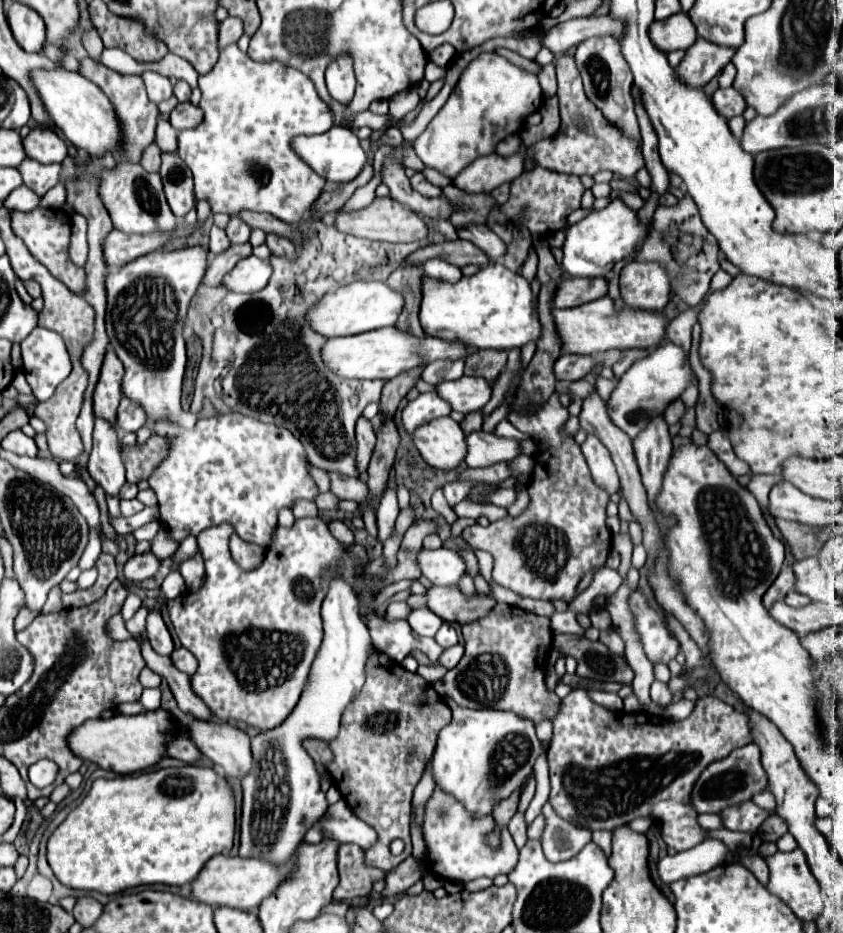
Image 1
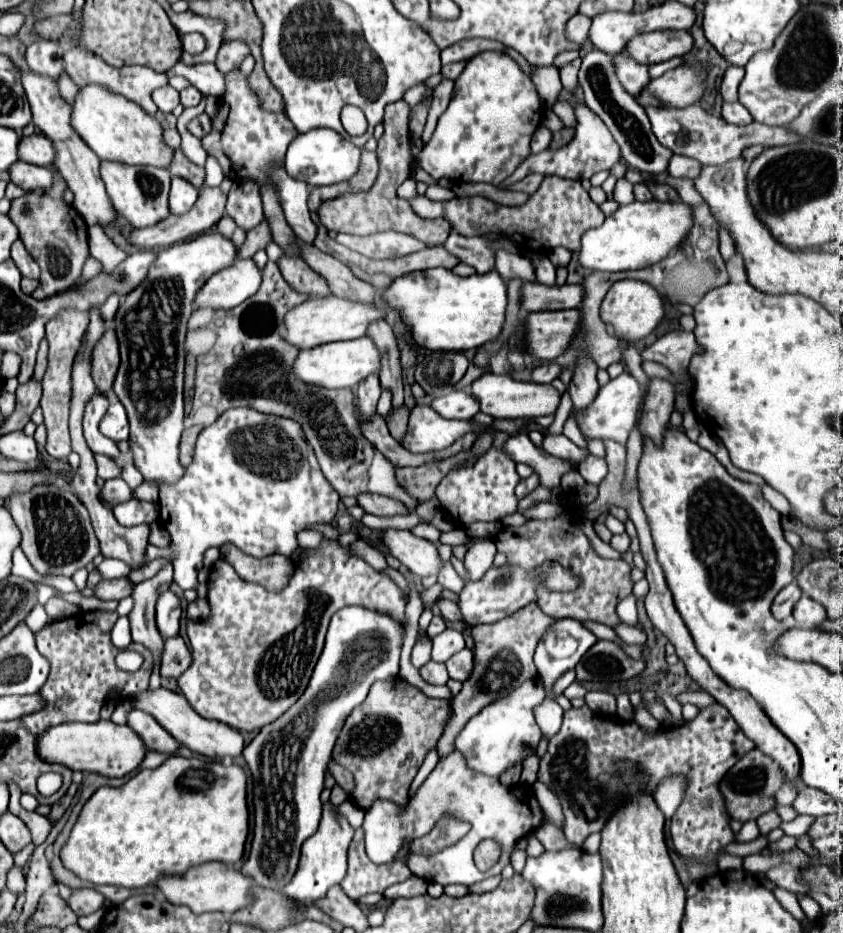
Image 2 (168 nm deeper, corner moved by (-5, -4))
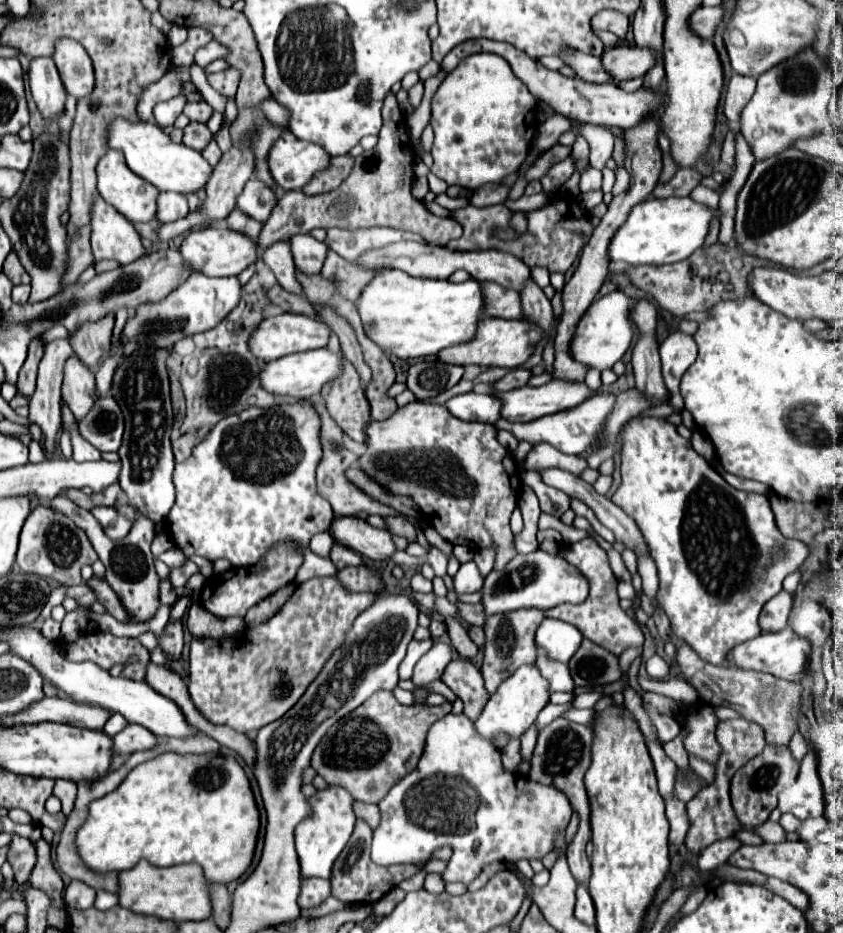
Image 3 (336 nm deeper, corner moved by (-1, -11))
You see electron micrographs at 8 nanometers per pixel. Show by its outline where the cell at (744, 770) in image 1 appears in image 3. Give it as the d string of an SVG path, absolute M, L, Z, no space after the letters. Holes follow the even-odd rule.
M765 747L761 755L749 759L731 779L731 805L743 827L759 827L767 821L769 813L777 807L777 795L797 779L799 763L791 757L791 751L775 751Z

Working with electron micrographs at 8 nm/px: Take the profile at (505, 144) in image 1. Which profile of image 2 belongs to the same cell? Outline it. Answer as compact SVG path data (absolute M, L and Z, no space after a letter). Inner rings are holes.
M539 126L533 134L533 140L531 140L531 152L537 154L537 152L543 152L549 148L549 142L553 138L553 132L547 128L547 126Z

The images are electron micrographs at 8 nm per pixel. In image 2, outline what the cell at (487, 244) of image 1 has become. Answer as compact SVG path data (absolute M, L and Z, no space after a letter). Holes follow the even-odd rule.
M497 252L495 260L495 270L503 276L505 282L519 278L523 282L535 282L535 266L529 258L519 256L519 254L509 254L509 252Z

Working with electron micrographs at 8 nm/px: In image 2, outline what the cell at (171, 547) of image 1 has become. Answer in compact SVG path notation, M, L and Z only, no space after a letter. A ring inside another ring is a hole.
M167 564L159 574L153 578L133 586L133 610L129 612L129 624L131 634L135 642L145 644L153 652L153 660L161 660L163 656L163 636L159 636L157 624L155 624L155 602L159 598L161 586L171 586L171 564Z

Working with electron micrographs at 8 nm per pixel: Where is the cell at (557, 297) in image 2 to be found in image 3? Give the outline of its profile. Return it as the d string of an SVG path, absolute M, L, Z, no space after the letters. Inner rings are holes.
M483 283L487 295L487 315L501 319L525 319L521 297L515 289L499 287L497 283Z

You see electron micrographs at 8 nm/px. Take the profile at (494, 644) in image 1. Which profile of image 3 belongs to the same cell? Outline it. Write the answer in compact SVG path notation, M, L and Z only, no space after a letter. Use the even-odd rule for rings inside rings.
M523 609L523 611L511 611L507 615L495 615L485 621L485 657L481 665L481 675L485 679L485 689L489 695L497 691L497 687L511 677L521 665L535 663L537 651L535 651L535 631L539 623L543 621L543 611L539 609Z

